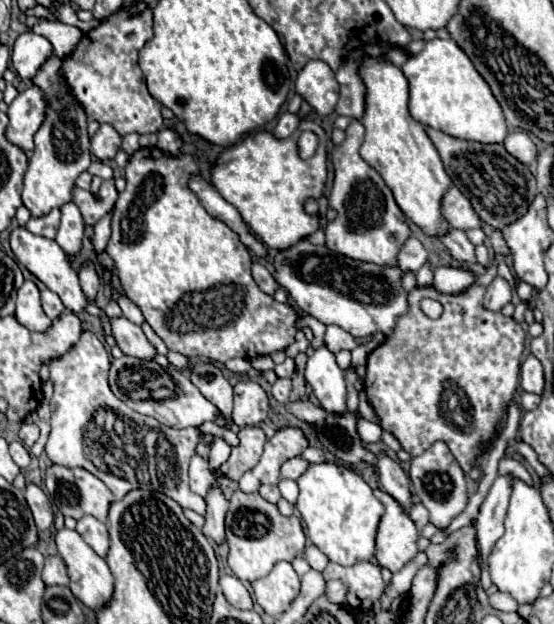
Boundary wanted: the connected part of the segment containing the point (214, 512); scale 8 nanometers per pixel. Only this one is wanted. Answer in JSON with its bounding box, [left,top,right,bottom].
[202,486,228,544]

